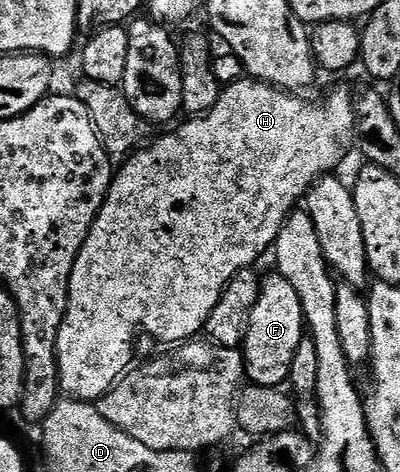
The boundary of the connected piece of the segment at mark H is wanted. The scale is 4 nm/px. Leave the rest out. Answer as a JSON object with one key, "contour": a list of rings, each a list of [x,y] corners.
{"contour":[[[242,77],[242,82],[233,82],[224,87],[219,100],[205,114],[190,117],[178,130],[165,134],[162,138],[154,137],[144,148],[138,149],[120,163],[114,173],[113,182],[105,197],[105,203],[93,222],[91,232],[75,260],[75,268],[69,281],[69,299],[63,324],[59,328],[57,341],[57,363],[61,377],[61,394],[73,400],[96,403],[109,389],[134,365],[133,341],[142,330],[161,342],[184,344],[196,339],[204,331],[211,316],[211,308],[219,304],[219,296],[240,270],[248,270],[264,254],[272,251],[273,243],[279,236],[279,228],[287,220],[291,211],[298,209],[299,203],[320,178],[332,175],[333,170],[345,158],[345,145],[350,145],[355,134],[355,98],[345,90],[333,90],[322,102],[308,102],[305,96],[288,90],[278,90],[255,78]]]}

